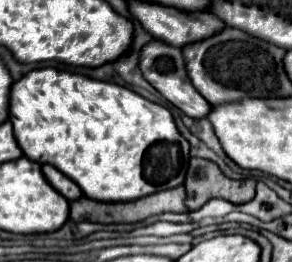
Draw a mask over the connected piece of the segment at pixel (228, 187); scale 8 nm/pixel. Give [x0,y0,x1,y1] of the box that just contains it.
[186,159,256,211]

